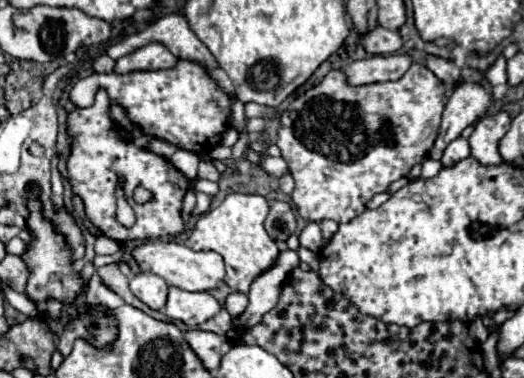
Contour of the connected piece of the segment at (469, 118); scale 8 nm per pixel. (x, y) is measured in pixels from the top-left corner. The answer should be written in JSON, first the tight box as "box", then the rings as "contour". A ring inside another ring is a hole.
{"box":[429,83,491,161],"contour":[[[479,83],[457,85],[445,105],[443,119],[439,125],[439,135],[435,139],[433,149],[429,151],[429,157],[439,161],[445,147],[457,137],[461,137],[461,131],[465,127],[477,123],[485,115],[489,103],[491,103],[491,97],[483,85]]]}

